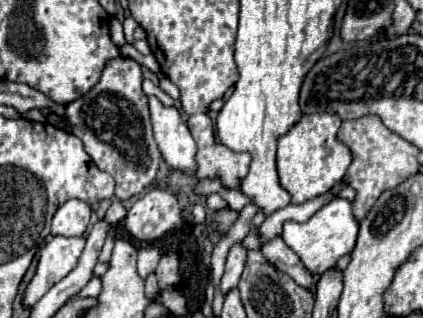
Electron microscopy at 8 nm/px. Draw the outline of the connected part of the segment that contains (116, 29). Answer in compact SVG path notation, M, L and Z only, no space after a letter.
M114 16L112 20L110 20L110 36L112 36L112 42L116 44L116 46L122 46L124 44L124 34L122 34L122 24L120 24L120 20Z

